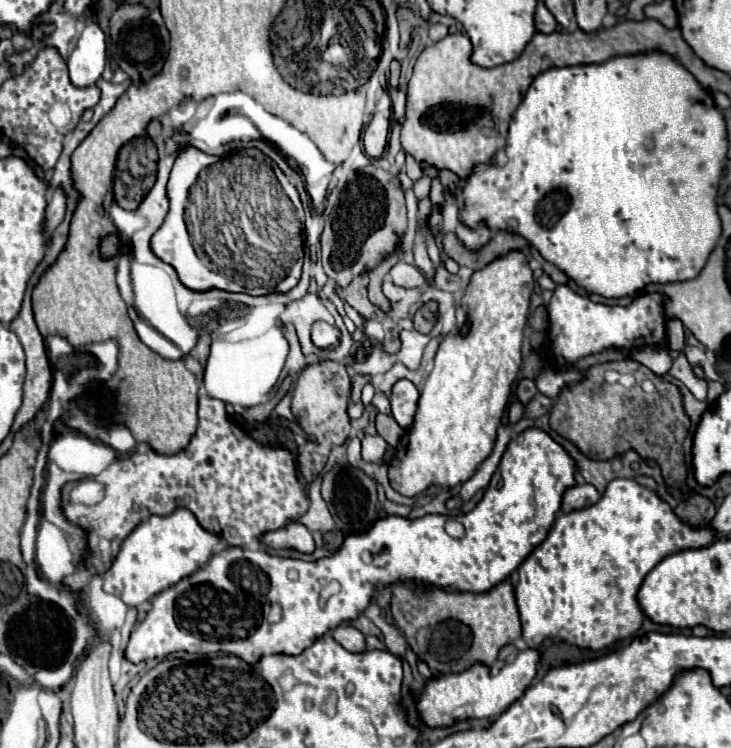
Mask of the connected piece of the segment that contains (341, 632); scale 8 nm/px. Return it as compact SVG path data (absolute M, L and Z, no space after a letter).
M349 624L337 626L337 628L333 630L333 638L335 638L345 650L349 650L349 652L361 654L361 652L367 650L367 646L365 646L365 636L363 636L357 628L353 628L353 626L349 626Z

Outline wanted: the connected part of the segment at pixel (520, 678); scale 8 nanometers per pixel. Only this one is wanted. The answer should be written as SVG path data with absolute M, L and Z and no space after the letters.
M525 650L517 654L515 662L505 664L495 676L489 676L487 666L475 664L461 674L449 674L449 676L439 676L437 680L429 680L425 694L417 702L421 720L427 726L451 726L453 720L499 716L527 690L527 686L535 678L537 660L539 660L537 650Z

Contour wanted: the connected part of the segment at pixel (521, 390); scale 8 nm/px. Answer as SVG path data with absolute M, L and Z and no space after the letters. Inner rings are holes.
M525 378L525 380L521 380L519 384L517 384L517 392L515 392L515 396L517 396L517 400L525 406L535 394L537 394L539 390L537 390L537 384L535 384L535 380L529 380L529 378Z

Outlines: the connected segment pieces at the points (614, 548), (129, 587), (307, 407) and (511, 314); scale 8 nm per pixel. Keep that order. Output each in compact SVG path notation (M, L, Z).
M617 478L609 482L605 494L591 508L561 514L547 538L525 558L517 570L515 598L521 616L523 640L529 648L539 646L545 638L561 638L579 648L603 650L635 634L643 624L643 610L637 602L637 592L643 578L669 554L681 550L697 550L713 544L715 534L711 528L693 530L683 524L667 502L663 502L655 492L639 486L633 480Z
M185 508L169 516L153 516L125 538L111 568L103 574L103 590L121 598L127 606L139 606L201 568L209 560L217 540L219 538L203 530L197 518Z
M325 360L321 364L315 366L307 366L295 384L293 390L293 402L291 402L291 410L295 414L295 418L299 420L299 426L305 430L305 434L311 438L311 442L315 446L315 452L301 454L307 458L309 464L303 466L303 458L301 458L301 466L299 472L303 474L303 478L311 484L319 472L323 470L323 460L327 458L331 446L335 444L343 444L347 440L347 430L349 430L349 416L347 416L347 404L349 404L349 396L351 396L351 380L347 370L333 360Z
M509 252L505 258L497 258L489 266L477 270L461 298L457 308L455 328L443 338L435 366L425 380L419 396L415 422L405 430L401 444L395 452L393 464L397 464L391 486L403 496L415 496L429 486L455 488L469 480L479 464L493 452L497 426L511 396L511 384L517 378L521 366L523 328L527 324L529 296L533 292L533 272L523 252Z

